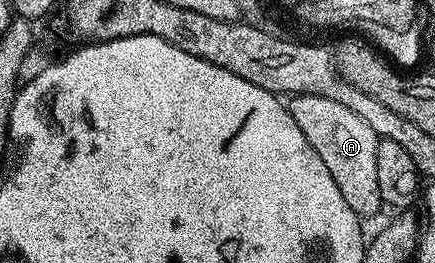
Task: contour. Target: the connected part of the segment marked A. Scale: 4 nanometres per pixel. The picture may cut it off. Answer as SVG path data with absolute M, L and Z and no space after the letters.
M294 94L289 97L288 107L292 118L296 118L296 126L300 126L304 138L308 138L316 154L320 154L324 166L328 166L344 202L352 206L359 218L374 216L378 211L383 211L380 181L376 178L378 135L358 115L352 114L348 106L340 106L340 102L332 102L323 96Z

